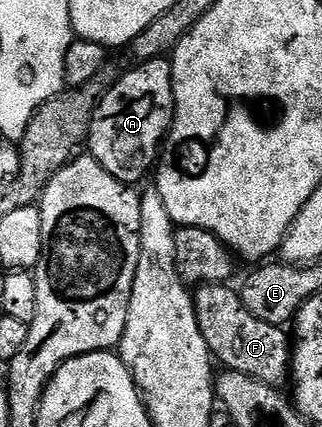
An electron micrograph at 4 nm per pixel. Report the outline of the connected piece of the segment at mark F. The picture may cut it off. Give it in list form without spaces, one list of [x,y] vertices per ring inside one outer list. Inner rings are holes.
[[[204,285],[199,286],[193,291],[194,308],[196,310],[196,320],[200,324],[200,332],[208,344],[211,355],[225,369],[244,372],[244,376],[252,376],[269,386],[279,388],[287,385],[288,379],[292,374],[292,338],[283,327],[273,326],[248,312],[248,308],[242,303],[242,295],[237,289],[229,290],[229,285],[221,286]]]

